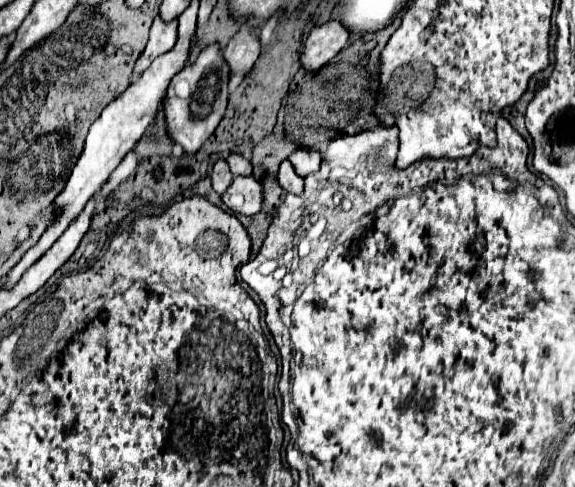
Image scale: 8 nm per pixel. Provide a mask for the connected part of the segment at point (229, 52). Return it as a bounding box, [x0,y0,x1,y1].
[223,25,261,77]

